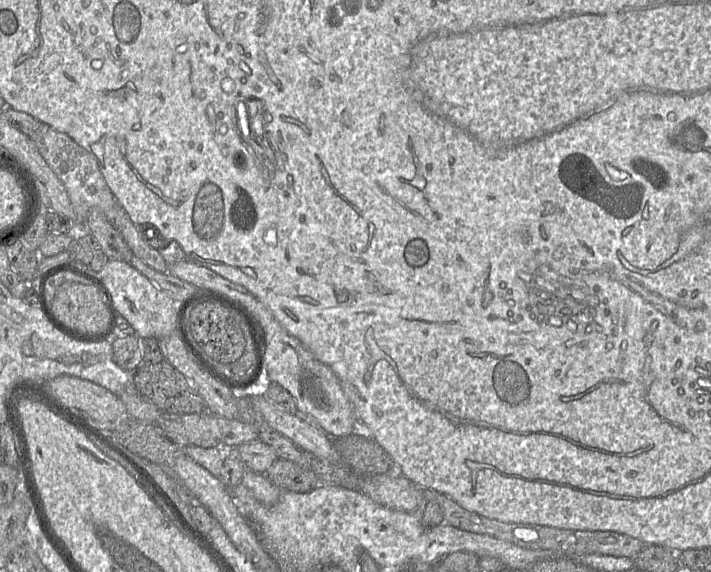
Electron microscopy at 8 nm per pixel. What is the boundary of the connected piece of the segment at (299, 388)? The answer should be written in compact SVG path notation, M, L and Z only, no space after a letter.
M188 260L169 264L167 272L203 290L219 293L227 298L233 297L241 302L256 319L265 335L263 367L267 370L270 380L285 388L295 399L298 411L312 416L330 437L344 437L354 433L358 421L337 376L327 365L318 361L297 338L289 335L262 301L245 287Z

